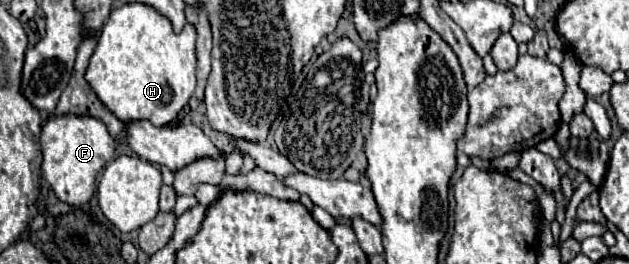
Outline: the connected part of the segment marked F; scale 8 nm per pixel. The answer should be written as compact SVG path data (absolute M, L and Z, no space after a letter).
M63 115L49 119L41 129L43 149L43 179L53 189L55 197L63 203L81 207L87 205L95 193L97 173L113 159L113 137L109 135L103 121L93 117Z

